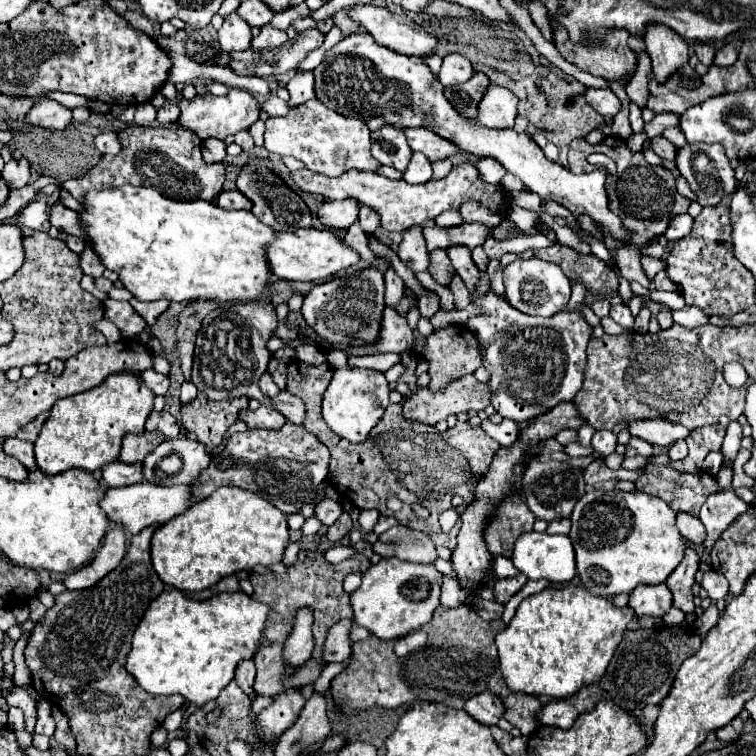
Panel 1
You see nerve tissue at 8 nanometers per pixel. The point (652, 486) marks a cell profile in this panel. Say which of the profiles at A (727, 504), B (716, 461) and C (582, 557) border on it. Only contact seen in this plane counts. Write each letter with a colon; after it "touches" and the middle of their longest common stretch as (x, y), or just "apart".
A: touches (710, 495)
B: touches (708, 473)
C: touches (658, 497)

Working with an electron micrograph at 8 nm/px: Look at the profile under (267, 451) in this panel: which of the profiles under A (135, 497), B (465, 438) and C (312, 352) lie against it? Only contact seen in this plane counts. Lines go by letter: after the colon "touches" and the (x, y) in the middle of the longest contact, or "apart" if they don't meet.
A: touches (191, 491)
B: touches (322, 444)
C: apart

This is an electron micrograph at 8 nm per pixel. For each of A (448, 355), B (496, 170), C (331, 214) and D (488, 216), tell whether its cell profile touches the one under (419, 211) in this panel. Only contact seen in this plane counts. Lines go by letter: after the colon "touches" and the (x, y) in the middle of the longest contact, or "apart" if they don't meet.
A: apart
B: touches (482, 179)
C: touches (344, 199)
D: touches (483, 203)

